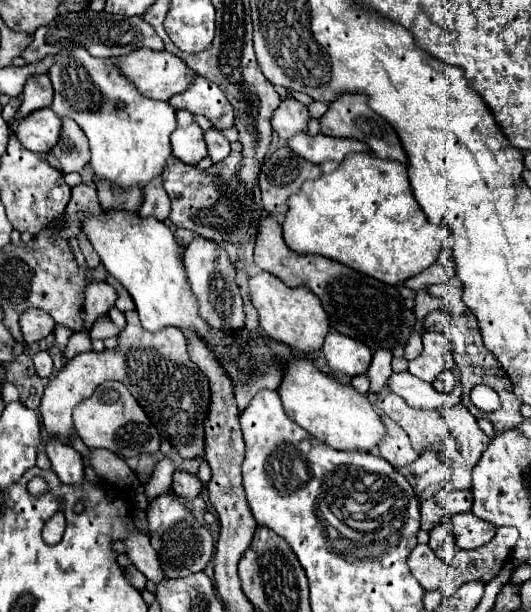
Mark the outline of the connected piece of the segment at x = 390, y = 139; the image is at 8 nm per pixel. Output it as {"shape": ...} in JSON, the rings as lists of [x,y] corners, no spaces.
{"shape":[[[341,94],[335,102],[331,102],[329,110],[321,118],[321,132],[327,136],[335,136],[335,138],[355,138],[359,142],[365,142],[371,148],[371,152],[379,158],[397,160],[405,166],[409,164],[397,132],[393,130],[393,126],[387,120],[383,120],[379,114],[375,114],[369,108],[367,96],[363,96],[363,94]]]}

